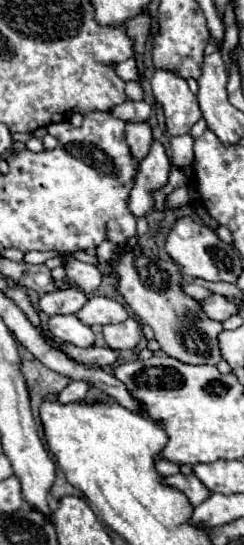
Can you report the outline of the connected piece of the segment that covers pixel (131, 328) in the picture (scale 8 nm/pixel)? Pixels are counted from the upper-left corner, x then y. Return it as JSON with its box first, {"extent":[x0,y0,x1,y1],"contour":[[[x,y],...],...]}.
{"extent":[102,317,142,349],"contour":[[[132,317],[118,325],[102,327],[102,333],[112,349],[136,349],[136,345],[142,341],[140,323]]]}

